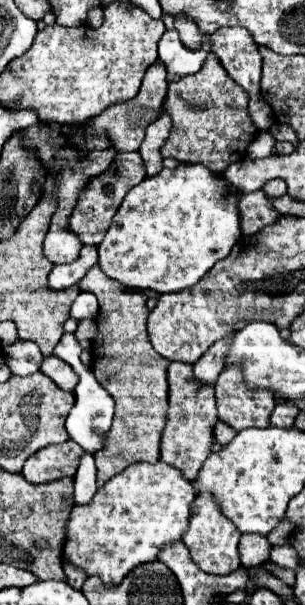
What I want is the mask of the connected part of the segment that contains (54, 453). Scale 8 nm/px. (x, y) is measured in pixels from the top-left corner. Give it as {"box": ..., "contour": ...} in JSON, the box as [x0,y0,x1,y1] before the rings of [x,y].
{"box":[22,440,84,484],"contour":[[[74,440],[46,446],[26,460],[22,476],[32,484],[44,484],[64,476],[74,478],[82,454],[84,450]]]}

